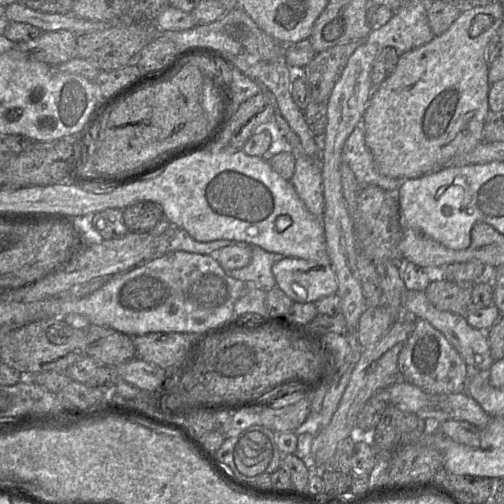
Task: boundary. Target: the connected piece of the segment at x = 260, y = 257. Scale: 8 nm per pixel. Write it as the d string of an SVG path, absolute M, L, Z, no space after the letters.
M252 246L252 258L249 264L243 268L226 272L248 285L257 285L265 291L269 291L277 286L272 266L284 257L281 254L265 251L258 246Z

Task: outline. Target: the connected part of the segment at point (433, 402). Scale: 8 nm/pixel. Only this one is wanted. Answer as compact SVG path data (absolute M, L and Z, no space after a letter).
M403 380L388 387L387 391L389 393L389 405L394 405L402 411L413 413L431 425L440 425L447 420L462 420L471 423L478 429L482 429L492 419L492 416L486 413L466 392L455 394L427 393L419 387Z

